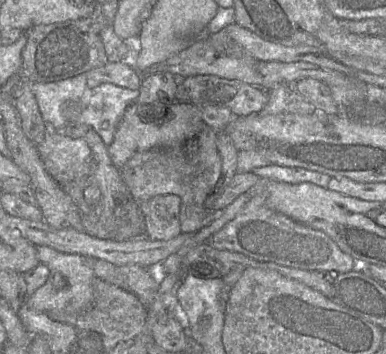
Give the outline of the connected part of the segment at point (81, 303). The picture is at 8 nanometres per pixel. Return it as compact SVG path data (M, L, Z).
M45 245L36 246L40 264L46 265L50 275L46 283L27 296L24 304L47 314L76 315L88 308L93 299L92 281L95 275L86 256L63 253Z

